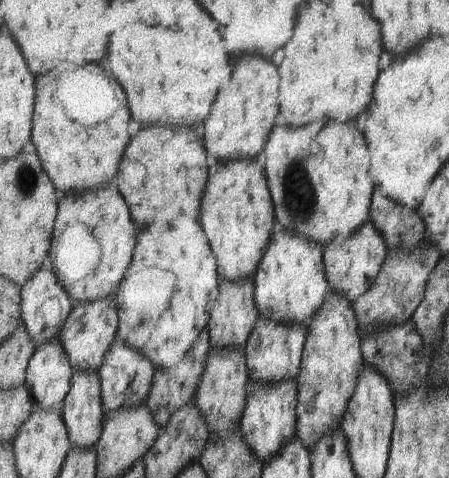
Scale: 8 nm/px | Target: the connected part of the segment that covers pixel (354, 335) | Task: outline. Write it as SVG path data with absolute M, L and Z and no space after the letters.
M332 290L308 324L308 338L302 355L300 378L297 379L296 437L309 448L311 456L323 436L333 436L335 430L342 427L349 402L357 390L359 372L365 363L359 322L352 302Z

